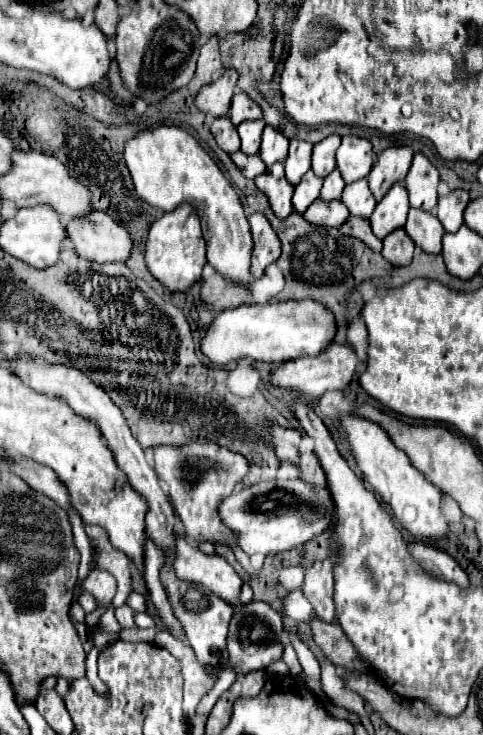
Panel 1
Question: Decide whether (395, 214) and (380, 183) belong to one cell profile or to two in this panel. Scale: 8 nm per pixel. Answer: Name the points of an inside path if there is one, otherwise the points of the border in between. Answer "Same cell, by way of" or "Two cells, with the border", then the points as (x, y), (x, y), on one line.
Two cells, with the border (377, 203), (380, 203), (384, 199), (384, 196), (386, 196), (388, 190), (390, 190), (390, 188), (393, 185), (396, 185), (398, 182), (403, 183)

